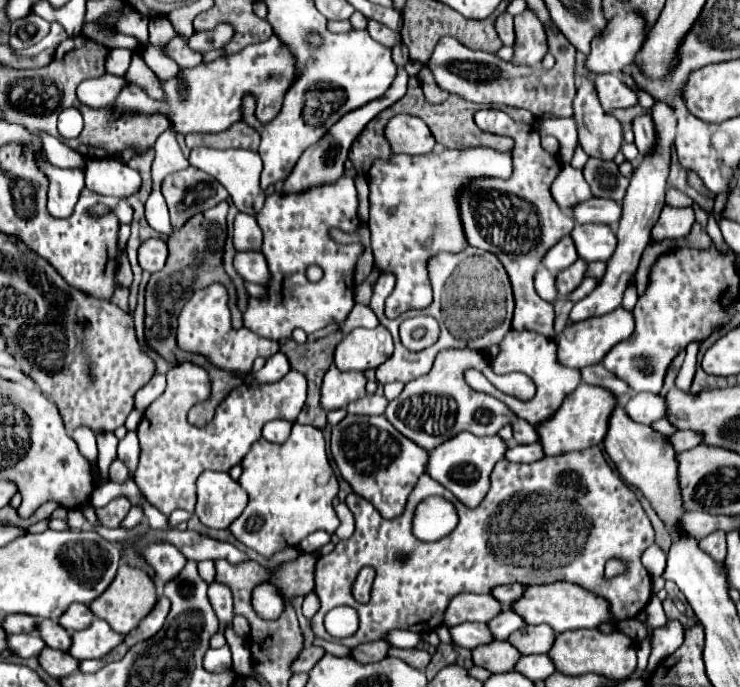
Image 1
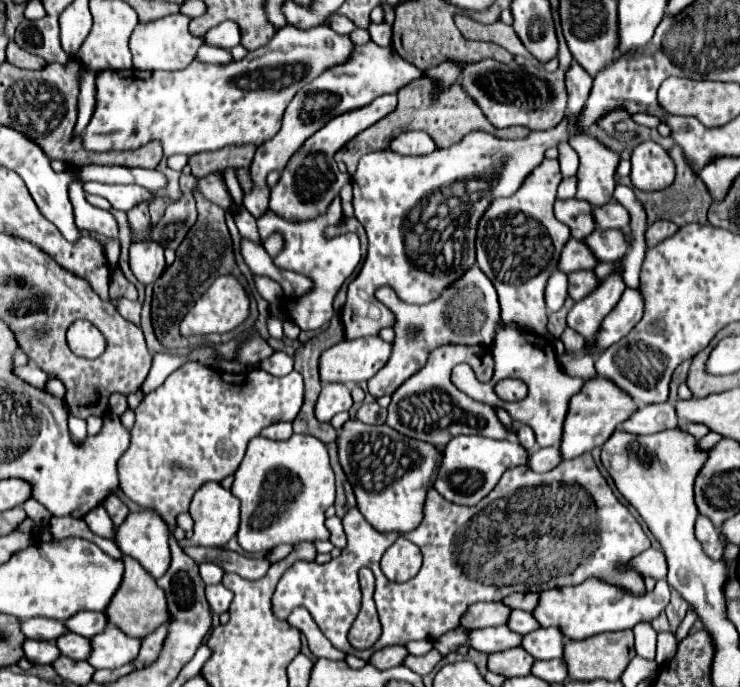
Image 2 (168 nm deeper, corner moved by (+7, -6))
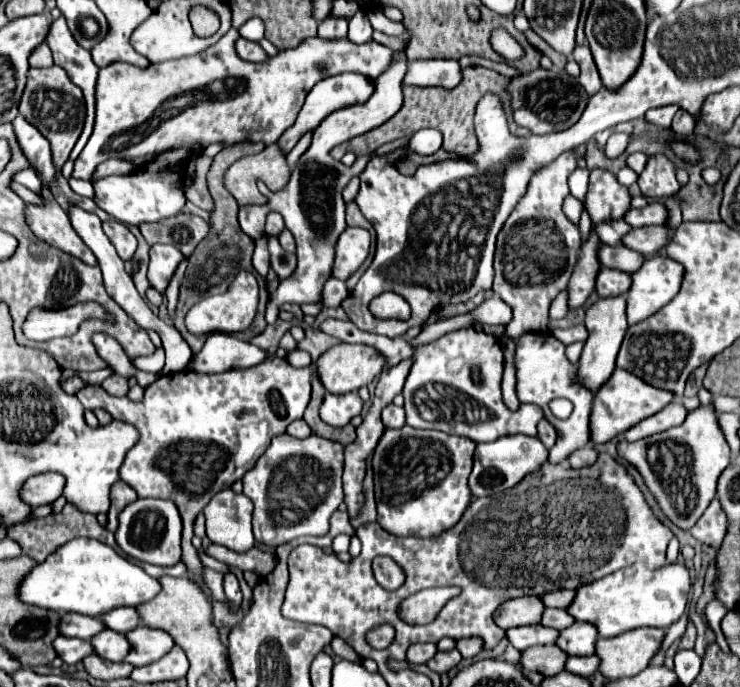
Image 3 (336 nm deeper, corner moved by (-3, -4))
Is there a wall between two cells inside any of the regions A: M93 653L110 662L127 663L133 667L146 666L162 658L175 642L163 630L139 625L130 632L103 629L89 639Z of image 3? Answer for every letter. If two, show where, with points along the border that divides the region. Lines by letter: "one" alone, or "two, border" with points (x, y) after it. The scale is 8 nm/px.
A: two, border (124, 633), (123, 635), (128, 643), (128, 650), (122, 660)

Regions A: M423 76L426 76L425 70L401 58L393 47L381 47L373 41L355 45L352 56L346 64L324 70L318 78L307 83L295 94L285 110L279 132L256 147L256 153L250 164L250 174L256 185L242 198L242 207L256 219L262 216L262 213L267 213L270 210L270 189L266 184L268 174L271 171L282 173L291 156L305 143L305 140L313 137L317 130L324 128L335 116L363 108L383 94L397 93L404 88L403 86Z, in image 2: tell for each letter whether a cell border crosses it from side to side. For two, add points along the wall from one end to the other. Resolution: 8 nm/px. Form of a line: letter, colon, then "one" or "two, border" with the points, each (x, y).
A: one

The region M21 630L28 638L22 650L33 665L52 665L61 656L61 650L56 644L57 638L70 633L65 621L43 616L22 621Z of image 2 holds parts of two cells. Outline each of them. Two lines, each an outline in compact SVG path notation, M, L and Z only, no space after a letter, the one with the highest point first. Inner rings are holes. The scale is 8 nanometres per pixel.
M43 616L22 621L21 630L28 639L47 641L57 641L58 637L70 633L65 621Z
M28 639L23 643L22 650L26 654L26 659L33 665L52 665L54 660L61 656L56 641Z

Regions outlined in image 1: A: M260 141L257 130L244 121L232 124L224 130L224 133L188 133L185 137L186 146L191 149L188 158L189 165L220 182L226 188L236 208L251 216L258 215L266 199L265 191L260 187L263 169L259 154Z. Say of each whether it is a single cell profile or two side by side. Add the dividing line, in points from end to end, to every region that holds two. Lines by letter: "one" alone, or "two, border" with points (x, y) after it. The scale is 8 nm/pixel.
A: two, border (191, 149), (194, 146), (202, 145), (218, 149), (245, 148), (258, 151)

